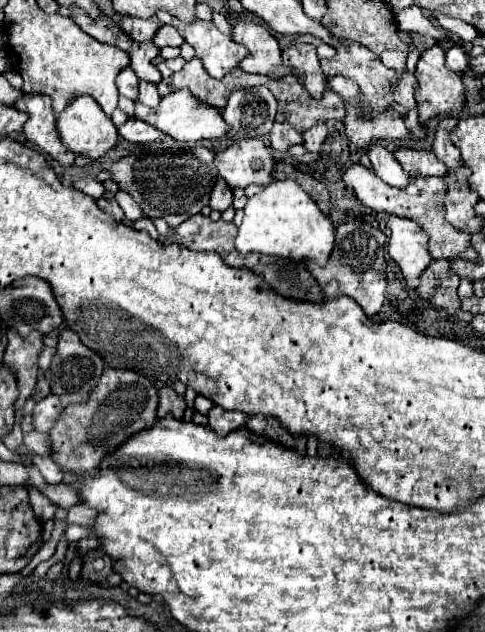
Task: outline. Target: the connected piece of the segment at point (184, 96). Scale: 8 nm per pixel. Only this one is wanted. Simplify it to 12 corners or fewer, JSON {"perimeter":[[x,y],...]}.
{"perimeter":[[187,89],[133,117],[179,143],[213,141],[229,129],[219,109]]}

